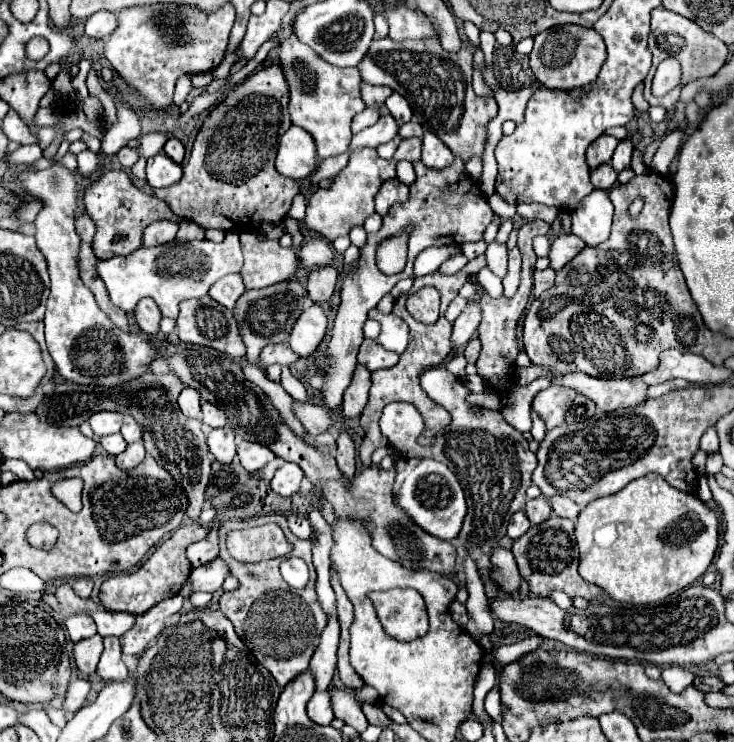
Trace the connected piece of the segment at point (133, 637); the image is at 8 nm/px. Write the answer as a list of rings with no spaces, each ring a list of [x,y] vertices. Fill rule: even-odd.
[[[176,594],[172,598],[162,600],[146,614],[136,618],[136,624],[122,636],[122,652],[124,654],[142,654],[146,648],[156,644],[158,634],[164,628],[164,620],[182,608],[182,596]]]

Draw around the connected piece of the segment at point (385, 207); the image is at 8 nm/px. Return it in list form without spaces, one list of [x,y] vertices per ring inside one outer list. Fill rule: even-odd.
[[[398,178],[388,180],[388,184],[382,184],[380,192],[376,194],[376,212],[380,216],[386,216],[394,204],[406,202],[406,200],[408,200],[408,186],[402,184]]]

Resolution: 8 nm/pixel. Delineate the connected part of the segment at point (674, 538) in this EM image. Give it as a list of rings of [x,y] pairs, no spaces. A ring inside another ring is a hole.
[[[648,474],[644,478],[638,478],[634,482],[630,482],[626,488],[622,488],[620,492],[612,494],[612,496],[606,496],[606,498],[598,498],[594,502],[590,502],[578,516],[578,522],[576,522],[576,528],[574,528],[574,536],[576,536],[576,542],[578,542],[578,548],[580,548],[580,576],[590,582],[590,584],[596,584],[600,586],[602,590],[606,590],[606,594],[616,600],[616,602],[624,602],[624,604],[652,604],[652,602],[658,602],[670,594],[674,594],[676,590],[680,588],[686,588],[690,586],[696,578],[700,578],[706,568],[710,566],[712,558],[714,558],[714,552],[716,552],[716,546],[718,546],[718,516],[714,510],[710,510],[696,494],[684,494],[684,492],[678,492],[676,488],[672,488],[662,476],[658,474]],[[606,528],[614,528],[612,534],[606,534],[604,530]]]

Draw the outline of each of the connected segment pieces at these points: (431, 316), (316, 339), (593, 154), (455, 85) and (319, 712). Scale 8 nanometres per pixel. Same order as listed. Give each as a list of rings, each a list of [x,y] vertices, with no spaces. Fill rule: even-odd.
[[[426,286],[426,288],[420,288],[418,292],[410,294],[408,296],[408,302],[406,302],[406,308],[408,312],[424,322],[424,324],[434,324],[438,320],[438,308],[440,308],[440,292],[432,286]]]
[[[316,304],[308,306],[302,312],[300,320],[296,320],[296,324],[294,324],[294,330],[290,334],[290,348],[300,358],[312,356],[318,350],[320,342],[324,340],[326,328],[328,328],[328,320],[326,320],[324,310]]]
[[[606,134],[596,138],[586,150],[586,162],[588,162],[590,170],[594,170],[594,168],[598,168],[602,164],[608,164],[612,154],[614,154],[614,148],[618,146],[618,142],[620,140],[612,138],[612,136],[606,136]],[[610,144],[612,144],[612,148],[610,148]]]
[[[374,40],[372,48],[368,50],[368,56],[364,56],[362,64],[358,64],[358,70],[362,74],[362,80],[376,86],[390,86],[394,92],[400,92],[412,112],[414,120],[422,124],[424,130],[434,132],[460,160],[468,162],[472,156],[482,158],[484,146],[486,146],[486,124],[498,114],[498,104],[494,98],[478,98],[472,90],[472,44],[462,44],[460,52],[452,54],[446,52],[438,40],[406,40],[404,44],[394,44],[392,40]]]
[[[328,690],[326,692],[314,692],[314,696],[308,702],[308,716],[312,718],[312,722],[316,722],[320,726],[328,726],[334,720]]]

